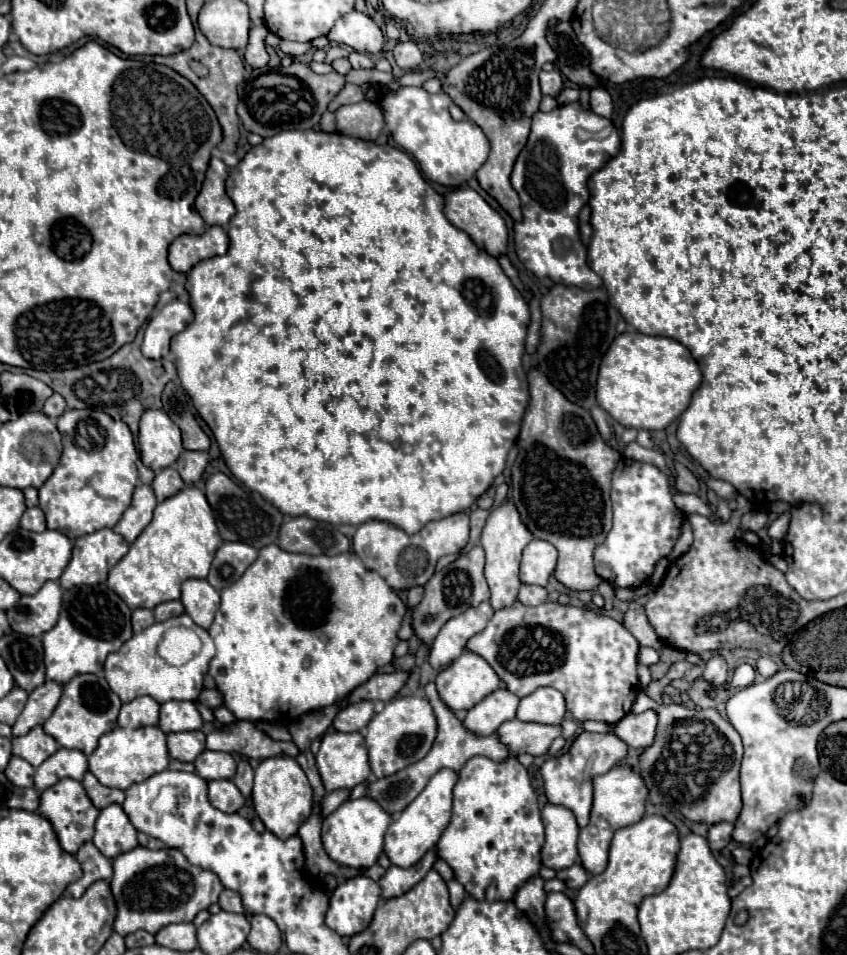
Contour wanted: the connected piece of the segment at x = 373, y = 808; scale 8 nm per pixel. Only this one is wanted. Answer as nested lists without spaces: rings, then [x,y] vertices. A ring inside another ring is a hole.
[[[367,796],[357,800],[347,800],[323,820],[323,828],[321,828],[323,848],[331,860],[343,866],[369,868],[377,862],[379,854],[383,852],[383,836],[389,828],[389,822],[391,816],[383,812],[383,808],[379,808],[379,804],[375,804]]]

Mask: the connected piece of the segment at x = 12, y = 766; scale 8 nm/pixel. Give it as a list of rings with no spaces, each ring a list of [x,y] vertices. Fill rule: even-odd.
[[[13,756],[13,758],[9,760],[9,766],[7,766],[7,770],[5,770],[5,776],[7,776],[15,786],[19,786],[19,788],[33,788],[35,768],[33,768],[27,760],[23,760],[23,758],[19,758],[19,756]]]

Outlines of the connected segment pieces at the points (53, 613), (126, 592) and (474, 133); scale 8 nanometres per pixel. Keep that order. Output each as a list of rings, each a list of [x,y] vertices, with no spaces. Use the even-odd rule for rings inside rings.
[[[49,580],[33,596],[21,596],[21,600],[7,610],[11,628],[25,636],[43,636],[49,632],[59,618],[61,610],[61,588]]]
[[[187,486],[183,492],[177,492],[155,506],[151,524],[131,544],[123,560],[109,572],[107,584],[131,610],[155,608],[161,602],[179,600],[183,580],[205,578],[209,574],[219,544],[221,536],[205,494],[197,486]]]
[[[401,88],[397,94],[387,94],[381,98],[385,124],[403,150],[415,156],[421,172],[449,188],[463,186],[469,178],[473,178],[475,168],[481,168],[489,158],[489,142],[479,126],[469,120],[455,122],[449,116],[451,98],[447,94],[429,94],[423,88]]]

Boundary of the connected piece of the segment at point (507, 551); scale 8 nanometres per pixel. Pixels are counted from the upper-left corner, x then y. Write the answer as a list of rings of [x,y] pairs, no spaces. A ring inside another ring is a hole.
[[[511,502],[497,506],[495,510],[491,510],[485,528],[481,532],[481,546],[485,550],[485,578],[491,590],[491,606],[493,610],[499,608],[509,608],[511,604],[515,604],[517,600],[517,592],[521,586],[519,580],[519,560],[521,560],[521,552],[523,548],[529,544],[531,540],[531,532],[527,532],[527,528],[523,528],[523,522],[519,520],[519,512],[515,512],[515,506]]]

